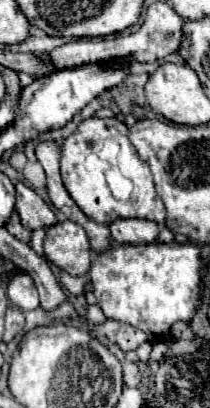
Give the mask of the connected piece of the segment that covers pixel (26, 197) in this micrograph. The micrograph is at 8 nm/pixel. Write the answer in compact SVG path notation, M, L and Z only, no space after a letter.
M22 182L16 184L16 212L20 214L20 220L28 230L50 228L58 222L50 206Z

